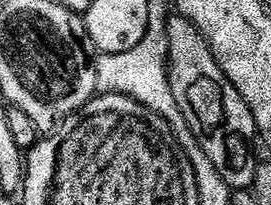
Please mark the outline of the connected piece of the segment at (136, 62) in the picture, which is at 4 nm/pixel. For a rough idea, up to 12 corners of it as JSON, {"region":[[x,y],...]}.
{"region":[[166,23],[119,58],[95,82],[162,116],[184,146],[197,138],[169,80]]}

